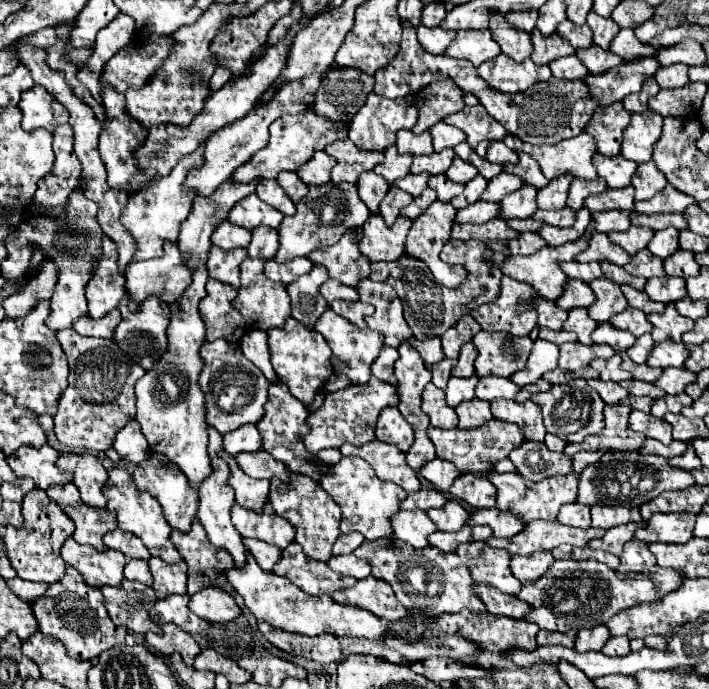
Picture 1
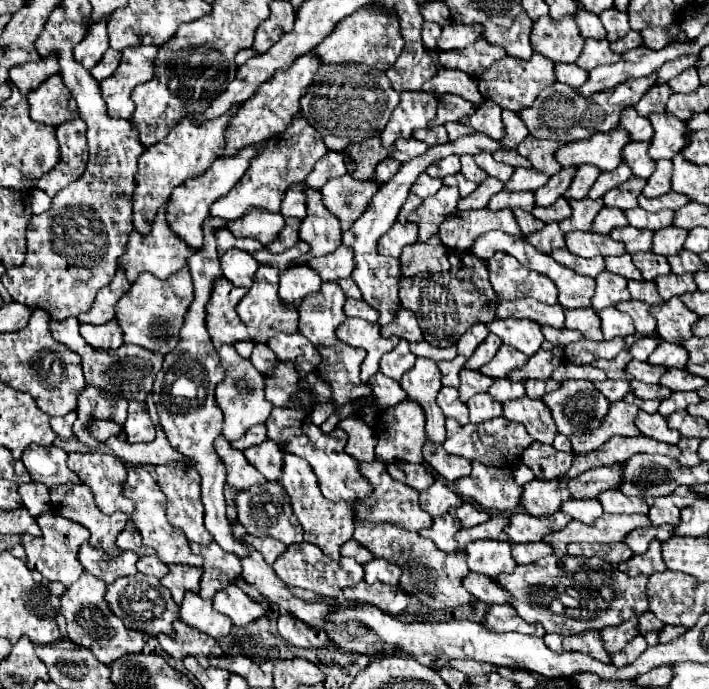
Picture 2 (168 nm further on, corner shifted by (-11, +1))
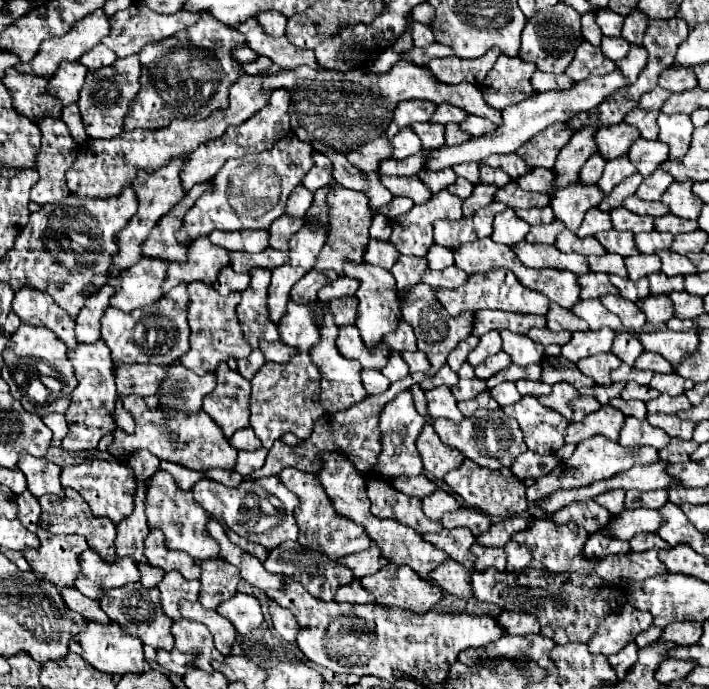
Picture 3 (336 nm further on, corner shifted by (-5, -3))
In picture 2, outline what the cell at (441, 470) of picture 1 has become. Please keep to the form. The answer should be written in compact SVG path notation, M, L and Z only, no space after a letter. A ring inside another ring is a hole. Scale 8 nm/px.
M443 446L429 448L427 452L423 452L423 458L439 476L443 476L449 482L455 482L455 480L471 474L471 462L463 460L461 456L449 456L443 450Z

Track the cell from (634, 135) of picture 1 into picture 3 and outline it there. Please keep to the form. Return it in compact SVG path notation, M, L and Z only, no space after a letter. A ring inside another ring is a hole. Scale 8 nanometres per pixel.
M659 114L659 140L669 144L669 158L677 158L689 150L689 140L693 132L693 124L689 116L669 116L669 114Z

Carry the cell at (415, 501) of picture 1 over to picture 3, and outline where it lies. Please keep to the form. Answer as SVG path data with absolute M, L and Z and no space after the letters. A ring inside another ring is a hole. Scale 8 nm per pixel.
M437 490L433 492L431 496L423 498L423 512L431 518L431 520L441 520L441 516L445 512L453 512L459 508L459 502L455 496L443 492L443 490Z

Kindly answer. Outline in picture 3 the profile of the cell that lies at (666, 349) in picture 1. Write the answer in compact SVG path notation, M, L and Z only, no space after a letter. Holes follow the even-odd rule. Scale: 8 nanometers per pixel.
M647 350L635 360L635 368L639 368L639 370L653 370L653 372L661 372L661 374L673 372L673 366L661 354L647 352Z

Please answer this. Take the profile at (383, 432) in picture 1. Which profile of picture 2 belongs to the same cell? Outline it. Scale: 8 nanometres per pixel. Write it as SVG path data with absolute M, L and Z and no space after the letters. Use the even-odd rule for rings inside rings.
M403 400L397 406L389 408L377 426L377 460L407 460L423 462L423 432L425 416L419 404L413 400Z

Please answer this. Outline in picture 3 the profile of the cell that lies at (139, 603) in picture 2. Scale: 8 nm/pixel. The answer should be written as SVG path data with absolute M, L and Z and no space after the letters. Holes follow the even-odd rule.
M125 584L121 588L113 588L109 590L103 598L101 598L101 608L105 610L105 614L117 622L125 632L129 632L131 636L141 638L143 644L153 646L153 648L173 648L175 640L171 634L171 620L163 616L161 612L161 604L159 604L159 592L157 590L145 590L141 586L133 584Z

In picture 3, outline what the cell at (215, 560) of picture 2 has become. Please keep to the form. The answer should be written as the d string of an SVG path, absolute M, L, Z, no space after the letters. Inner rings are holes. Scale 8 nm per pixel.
M223 558L217 560L201 560L201 596L199 602L205 608L217 608L221 602L233 598L237 594L237 582L241 580L237 568L225 562Z

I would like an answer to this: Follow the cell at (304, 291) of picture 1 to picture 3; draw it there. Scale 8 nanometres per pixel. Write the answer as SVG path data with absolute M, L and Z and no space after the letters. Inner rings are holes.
M325 308L325 320L323 320L323 328L321 328L321 340L319 344L315 344L311 348L311 360L317 364L317 368L321 370L321 406L325 408L327 414L335 414L335 412L341 412L341 410L347 410L351 408L353 404L361 402L367 392L361 384L361 364L357 364L355 360L345 360L337 346L335 346L335 340L337 340L337 326L333 324L333 318L329 316L329 308Z

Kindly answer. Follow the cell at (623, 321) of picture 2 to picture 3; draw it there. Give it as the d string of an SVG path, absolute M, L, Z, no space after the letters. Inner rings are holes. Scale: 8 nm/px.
M579 300L577 304L573 304L571 312L579 318L583 318L591 330L597 330L597 328L603 328L603 326L609 326L613 328L615 332L621 332L621 320L617 320L617 316L613 316L613 312L609 312L599 300L587 300L583 304L583 300Z

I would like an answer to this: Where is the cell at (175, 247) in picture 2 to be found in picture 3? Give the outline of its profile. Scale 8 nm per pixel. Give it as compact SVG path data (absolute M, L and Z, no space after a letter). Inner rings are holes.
M143 258L133 268L129 268L129 272L121 272L121 276L109 278L109 284L115 288L109 306L131 312L157 302L157 298L161 298L161 284L165 282L165 274L167 264L163 260Z

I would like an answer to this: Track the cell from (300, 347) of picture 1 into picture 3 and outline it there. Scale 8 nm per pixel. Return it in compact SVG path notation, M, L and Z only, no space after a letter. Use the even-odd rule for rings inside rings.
M261 342L259 344L259 350L263 352L265 360L271 360L271 362L279 362L279 364L285 364L289 362L297 352L293 352L293 348L281 344L281 342Z

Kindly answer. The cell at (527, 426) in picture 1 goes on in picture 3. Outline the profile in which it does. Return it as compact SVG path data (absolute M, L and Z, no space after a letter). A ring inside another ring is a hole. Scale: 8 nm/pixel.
M523 396L517 404L505 406L503 410L519 422L531 452L555 454L565 446L565 430L569 422L555 410L541 406L535 396Z

